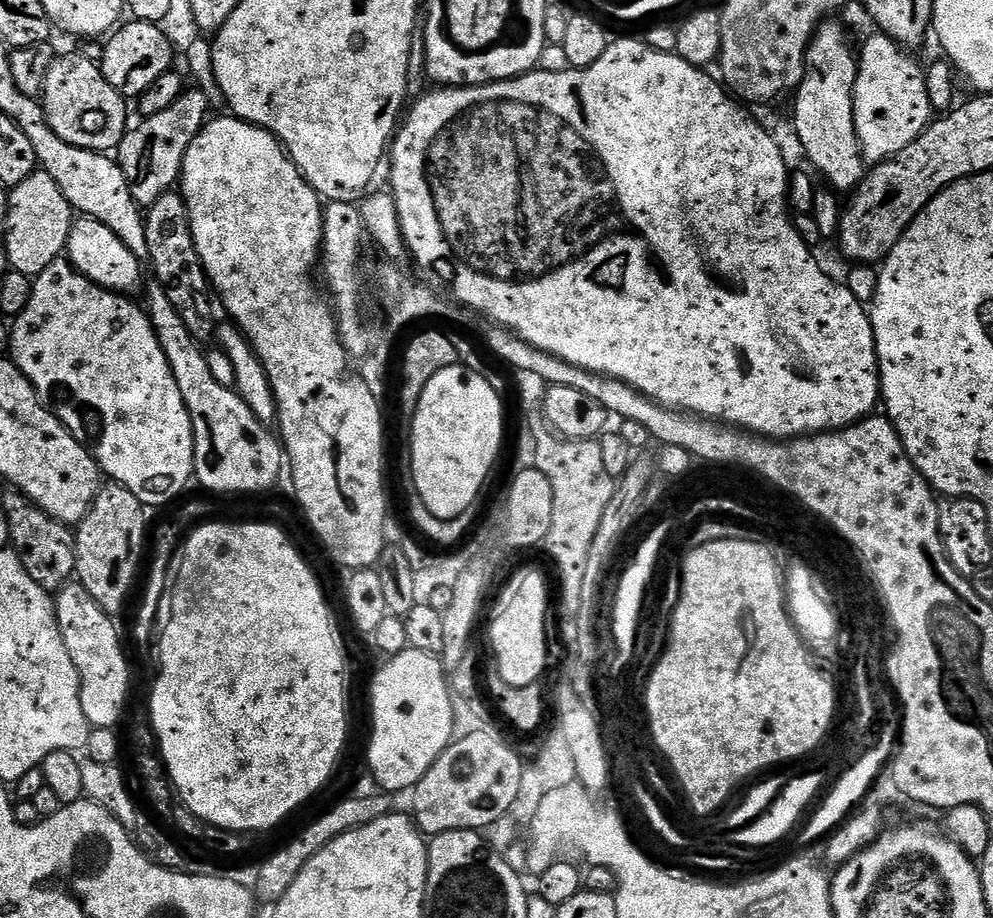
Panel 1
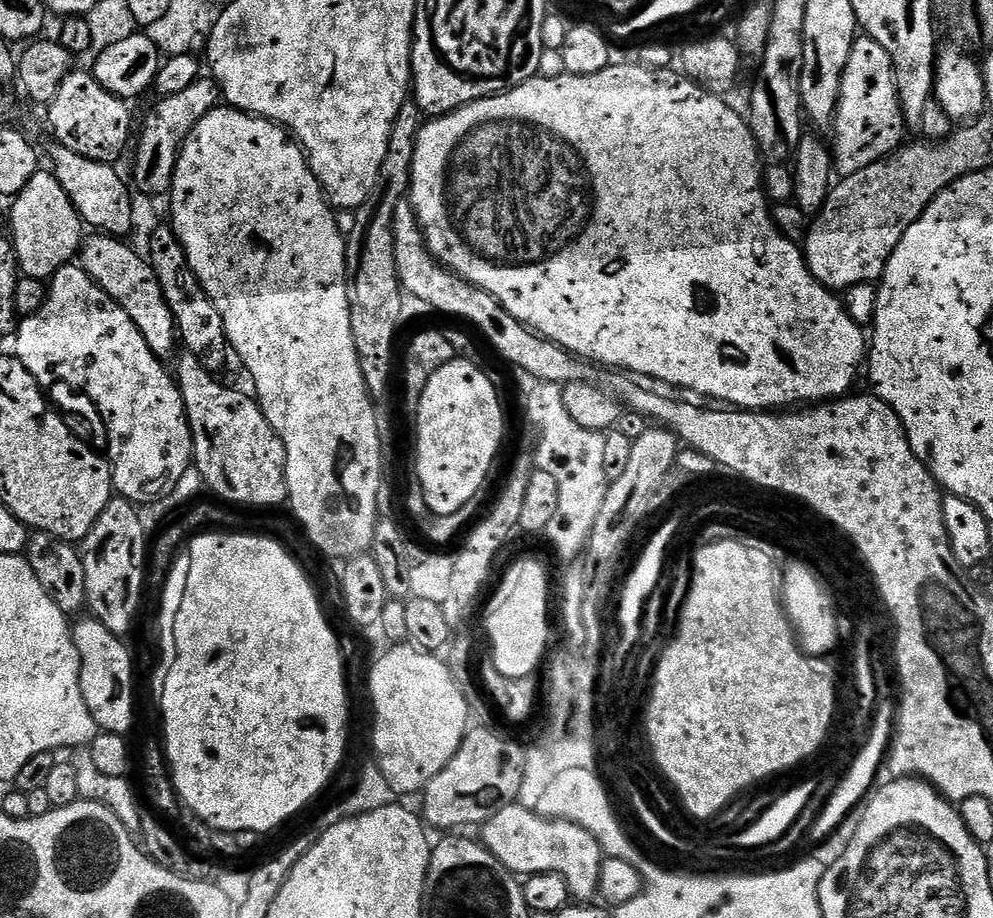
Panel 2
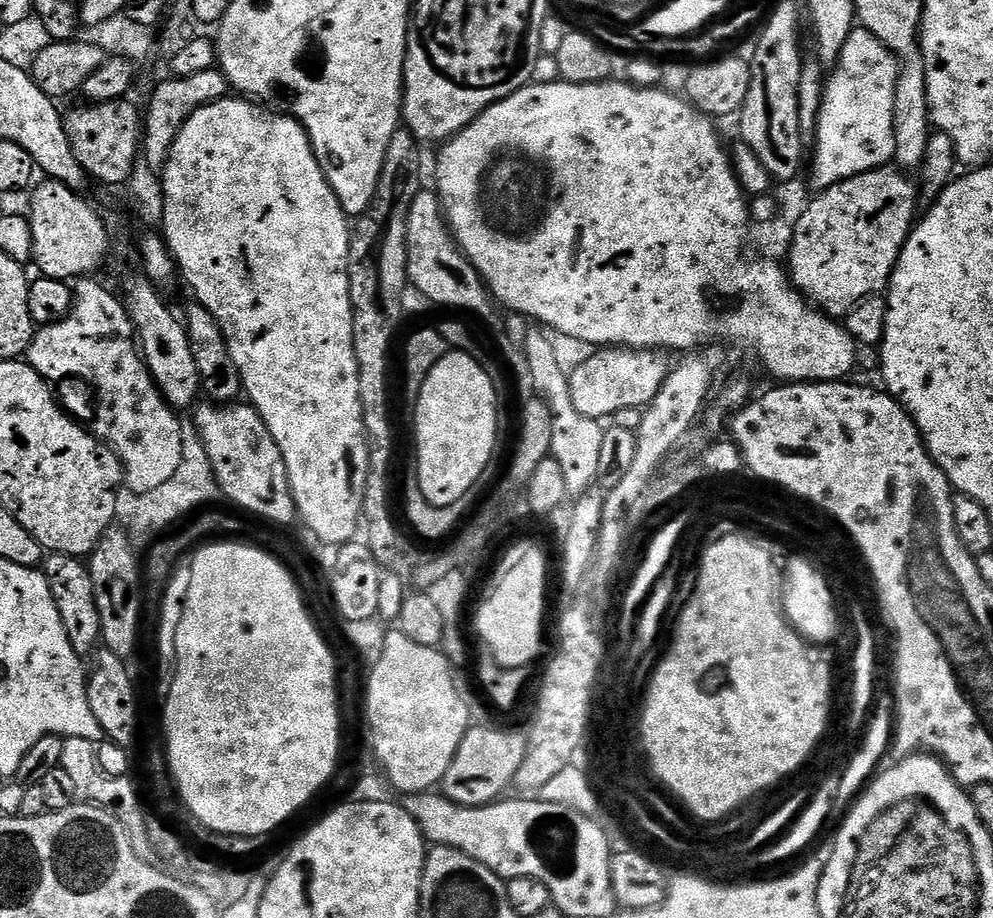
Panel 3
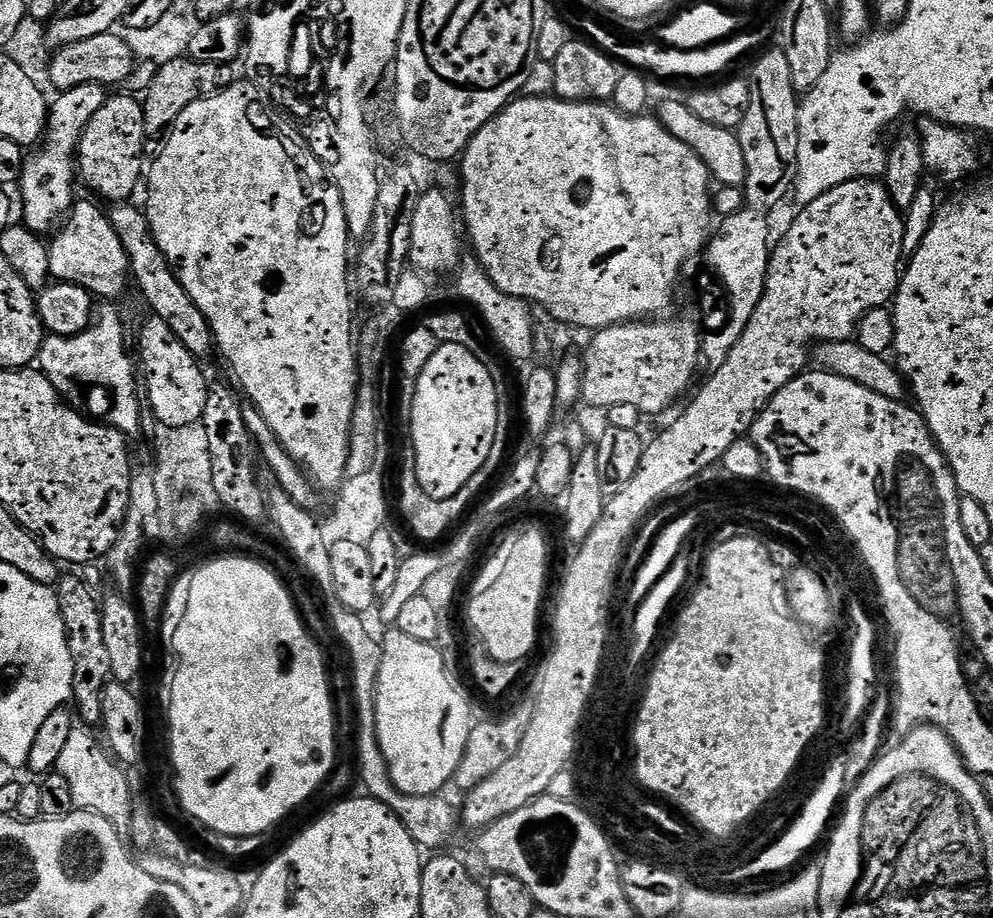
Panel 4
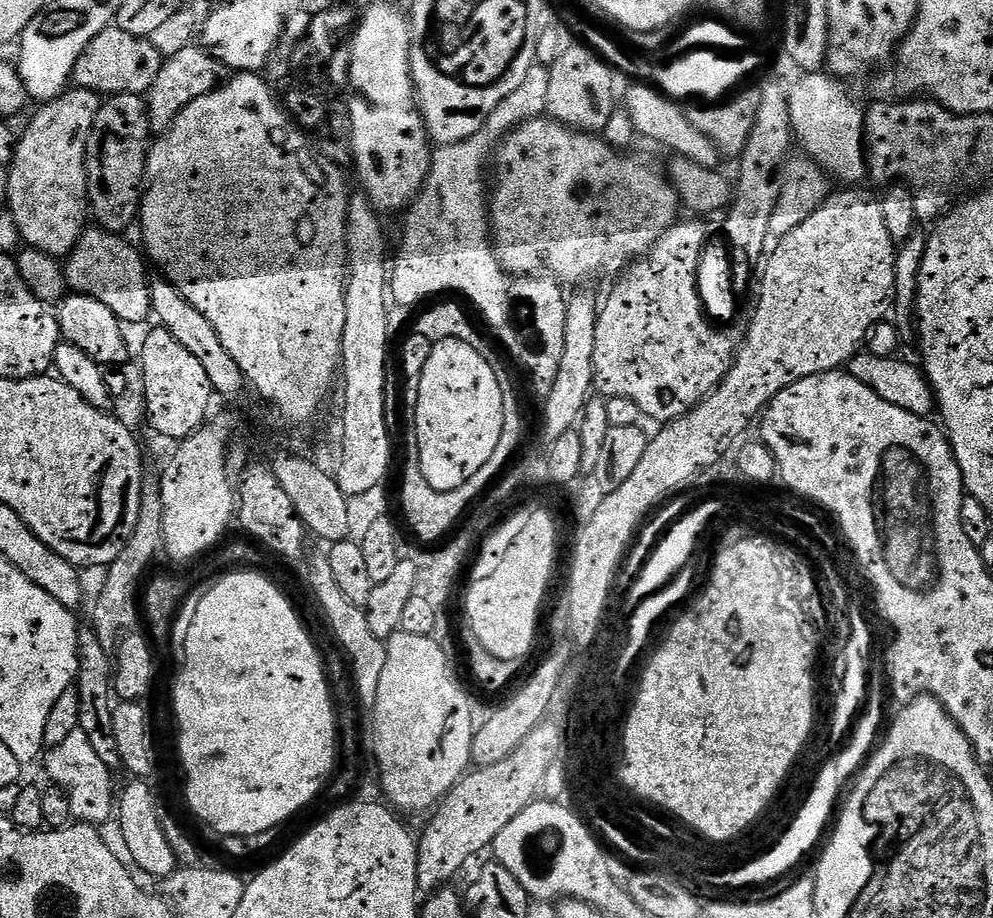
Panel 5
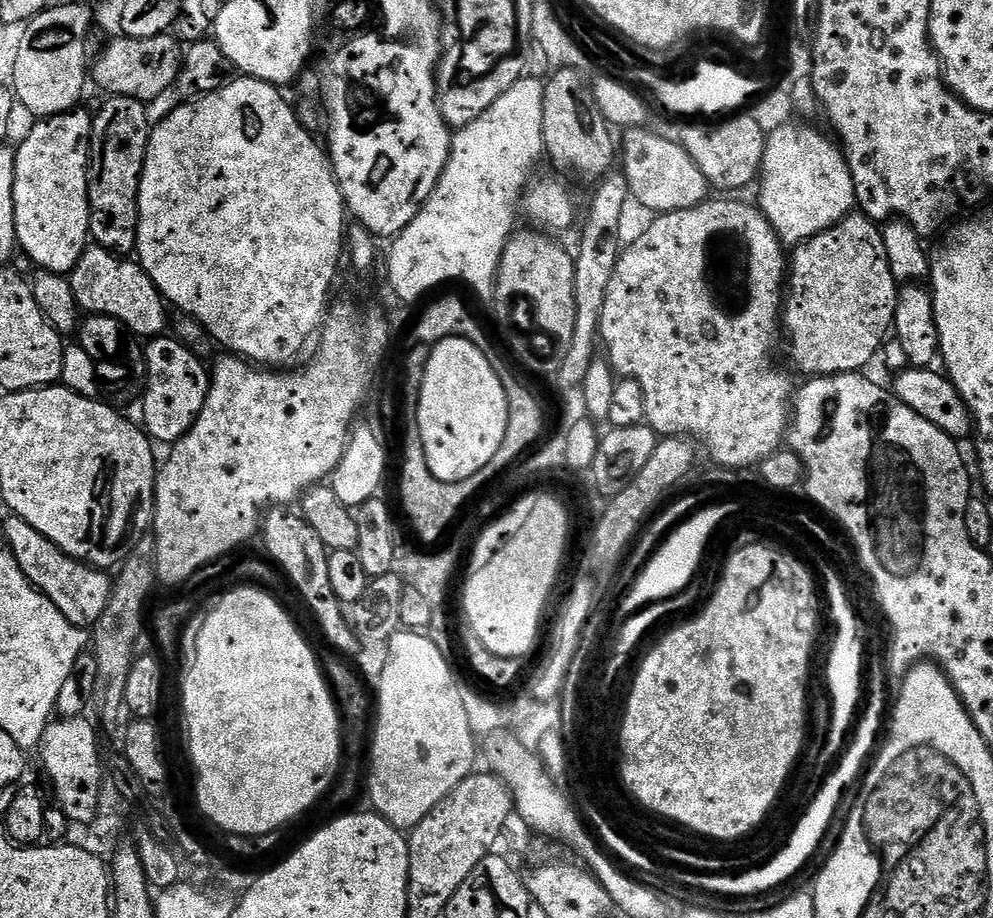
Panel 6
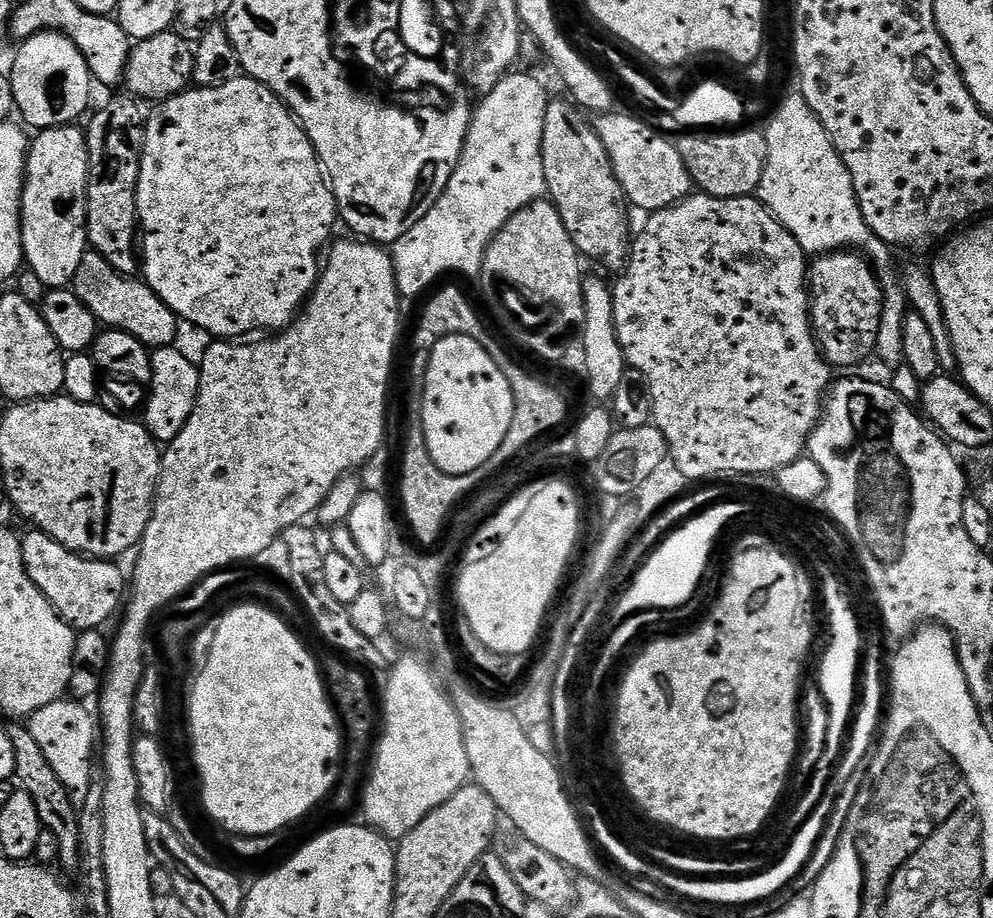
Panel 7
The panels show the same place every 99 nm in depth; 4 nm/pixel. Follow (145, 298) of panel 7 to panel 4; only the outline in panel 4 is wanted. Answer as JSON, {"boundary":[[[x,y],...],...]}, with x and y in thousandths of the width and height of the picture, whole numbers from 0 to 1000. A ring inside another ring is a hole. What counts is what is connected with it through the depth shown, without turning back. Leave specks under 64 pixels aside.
{"boundary":[[[84,216],[78,217],[74,221],[73,230],[68,232],[62,247],[51,258],[50,265],[48,266],[48,271],[50,272],[50,294],[52,295],[53,306],[62,308],[62,309],[78,309],[83,312],[92,318],[94,324],[101,325],[101,322],[106,322],[107,326],[113,327],[116,325],[124,324],[126,315],[130,313],[131,309],[131,293],[129,290],[129,282],[127,281],[127,272],[123,272],[123,259],[119,259],[119,255],[115,251],[115,246],[111,241],[109,241],[109,232],[100,221],[92,222],[89,218],[84,218]]]}

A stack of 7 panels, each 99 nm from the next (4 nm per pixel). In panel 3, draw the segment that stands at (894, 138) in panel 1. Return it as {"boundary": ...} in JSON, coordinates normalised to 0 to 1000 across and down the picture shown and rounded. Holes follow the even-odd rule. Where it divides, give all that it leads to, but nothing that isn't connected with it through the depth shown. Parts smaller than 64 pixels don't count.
{"boundary":[[[868,28],[859,31],[856,39],[848,54],[845,57],[845,63],[842,65],[837,78],[833,82],[829,107],[826,109],[824,137],[822,138],[822,156],[818,159],[820,164],[820,179],[818,181],[817,204],[824,209],[834,206],[838,202],[842,202],[846,197],[855,196],[864,190],[874,188],[878,184],[891,182],[897,178],[900,172],[900,142],[899,142],[899,120],[900,120],[900,94],[903,89],[903,81],[905,78],[905,65],[895,56],[890,47],[885,46],[880,37],[876,37],[874,33]]]}

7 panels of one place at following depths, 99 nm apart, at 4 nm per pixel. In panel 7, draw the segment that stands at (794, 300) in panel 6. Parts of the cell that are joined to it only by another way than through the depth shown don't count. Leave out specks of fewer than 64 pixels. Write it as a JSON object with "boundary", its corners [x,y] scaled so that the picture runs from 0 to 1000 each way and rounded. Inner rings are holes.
{"boundary":[[[862,272],[836,275],[816,288],[818,359],[830,391],[839,402],[858,401],[882,382],[884,355],[890,341],[890,316],[873,279]]]}

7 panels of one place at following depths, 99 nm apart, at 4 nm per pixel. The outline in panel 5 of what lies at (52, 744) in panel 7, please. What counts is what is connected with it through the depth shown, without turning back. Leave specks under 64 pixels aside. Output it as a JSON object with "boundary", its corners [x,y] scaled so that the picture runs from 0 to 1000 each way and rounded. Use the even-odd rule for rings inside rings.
{"boundary":[[[80,792],[63,808],[58,808],[58,813],[47,816],[43,832],[49,847],[52,849],[49,851],[55,857],[61,858],[70,869],[74,894],[100,900],[114,892],[119,875],[118,859],[113,859],[114,838],[109,837],[107,830],[103,830],[103,826],[99,826],[94,810],[87,805],[87,800],[83,800]]]}

